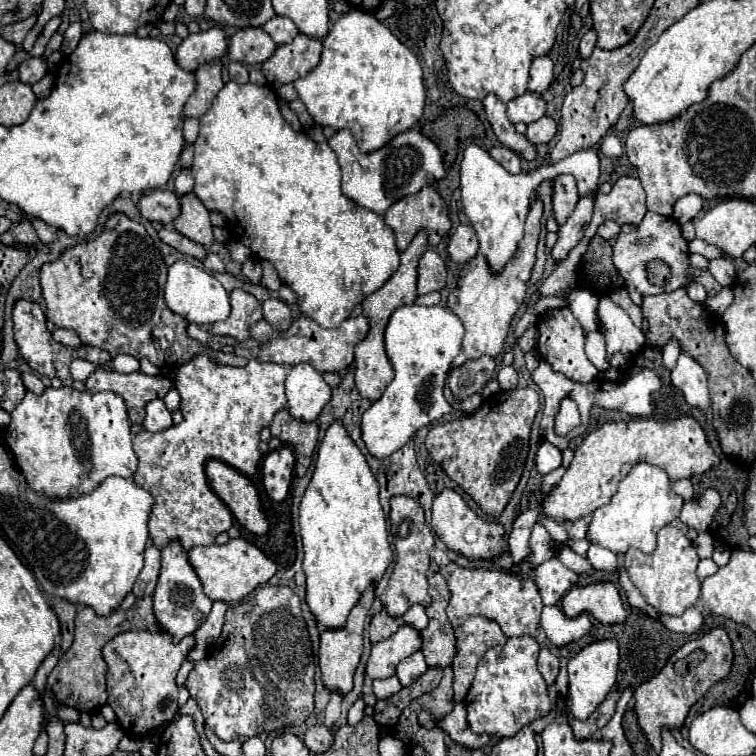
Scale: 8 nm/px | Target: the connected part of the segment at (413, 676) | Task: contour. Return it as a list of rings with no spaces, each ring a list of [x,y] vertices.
[[[415,652],[397,664],[397,678],[401,686],[411,686],[425,670],[427,670],[427,664],[423,660],[423,654]]]

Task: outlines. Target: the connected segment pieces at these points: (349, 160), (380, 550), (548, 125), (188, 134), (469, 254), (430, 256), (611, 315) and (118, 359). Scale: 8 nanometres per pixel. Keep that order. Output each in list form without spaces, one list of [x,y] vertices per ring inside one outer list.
[[[347,128],[337,130],[335,136],[329,140],[329,146],[333,148],[341,164],[343,194],[375,214],[383,214],[397,200],[409,194],[417,194],[421,188],[437,184],[447,176],[447,166],[443,164],[439,148],[417,128],[397,134],[375,152],[361,152]]]
[[[335,420],[325,432],[325,438],[321,440],[315,472],[301,500],[299,524],[305,550],[303,570],[307,576],[307,604],[319,624],[323,624],[325,628],[341,628],[347,620],[349,610],[357,604],[361,592],[385,574],[393,558],[387,520],[379,504],[379,482],[341,420]]]
[[[543,116],[541,120],[533,122],[527,126],[527,132],[525,132],[525,138],[531,142],[531,144],[545,144],[549,142],[557,132],[557,124],[553,118],[549,116]]]
[[[185,118],[185,126],[183,126],[183,138],[185,142],[195,142],[199,134],[199,120],[197,118]]]
[[[461,224],[455,230],[455,234],[451,236],[449,246],[447,246],[451,260],[453,262],[467,262],[477,256],[477,250],[479,250],[479,238],[477,238],[473,226]]]
[[[425,250],[425,254],[419,260],[419,280],[417,280],[417,294],[429,294],[435,290],[441,290],[445,286],[447,268],[445,262],[439,258],[435,250]]]
[[[613,302],[599,304],[599,318],[607,328],[607,356],[621,352],[625,356],[635,356],[645,346],[643,332],[631,322],[631,318]]]
[[[117,354],[109,362],[105,362],[105,370],[115,370],[115,372],[129,374],[129,372],[139,370],[139,360],[133,358],[133,356],[129,356],[129,354]]]

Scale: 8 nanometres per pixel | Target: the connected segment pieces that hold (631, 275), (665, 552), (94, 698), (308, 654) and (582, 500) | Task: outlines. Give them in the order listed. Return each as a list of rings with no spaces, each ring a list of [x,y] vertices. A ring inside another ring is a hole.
[[[647,212],[647,216],[643,218],[641,224],[621,226],[621,232],[613,246],[613,264],[615,264],[617,272],[623,276],[625,290],[629,292],[633,304],[637,304],[637,306],[641,306],[645,296],[673,292],[673,290],[681,288],[685,284],[685,272],[689,268],[689,250],[687,250],[687,240],[681,234],[681,226],[673,218],[653,214],[653,212]],[[655,258],[663,260],[671,268],[671,280],[665,286],[655,286],[647,280],[647,262],[655,260]]]
[[[667,524],[657,534],[657,548],[651,554],[643,554],[637,548],[629,548],[623,556],[623,566],[643,594],[647,604],[651,604],[659,614],[681,616],[689,606],[693,606],[701,594],[701,582],[697,578],[697,564],[699,556],[689,542],[689,538],[675,526]]]
[[[151,596],[137,598],[135,606],[129,610],[117,608],[109,616],[99,616],[93,612],[93,608],[85,606],[77,612],[75,618],[75,640],[73,646],[63,654],[59,664],[53,668],[53,672],[47,678],[47,686],[53,688],[55,698],[71,708],[77,708],[79,712],[95,714],[107,704],[107,662],[103,660],[101,648],[117,634],[127,630],[149,630],[159,632],[161,626],[155,620],[153,614],[153,600]]]
[[[263,586],[249,602],[231,606],[225,614],[223,632],[207,658],[195,662],[187,678],[187,688],[197,698],[207,726],[221,740],[245,740],[259,732],[273,732],[283,726],[305,722],[313,712],[315,662],[307,624],[301,616],[299,596],[285,586]]]
[[[681,416],[673,422],[631,418],[627,422],[605,422],[601,428],[589,432],[575,452],[571,466],[567,468],[559,486],[541,502],[541,510],[557,522],[573,522],[593,514],[599,506],[609,504],[617,492],[617,484],[639,462],[661,466],[671,480],[691,478],[693,474],[705,474],[717,466],[719,460],[707,442],[707,434],[693,416]]]

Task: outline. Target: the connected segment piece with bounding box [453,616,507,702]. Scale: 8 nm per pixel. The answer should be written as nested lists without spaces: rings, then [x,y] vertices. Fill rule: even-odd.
[[[471,616],[467,618],[459,628],[455,628],[457,638],[457,656],[453,660],[453,672],[455,672],[455,698],[461,702],[475,678],[475,668],[479,658],[493,646],[505,644],[507,638],[497,626],[497,622],[487,620],[483,616]]]

